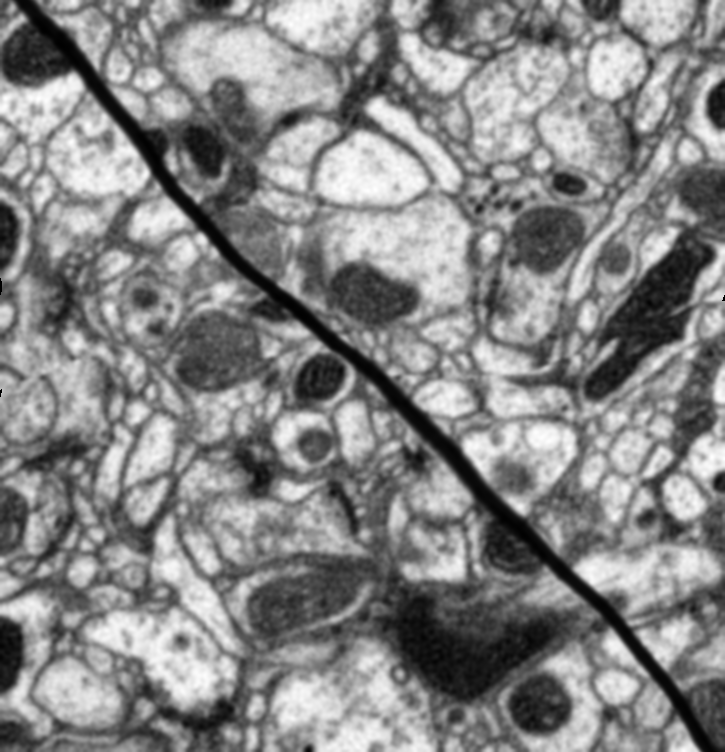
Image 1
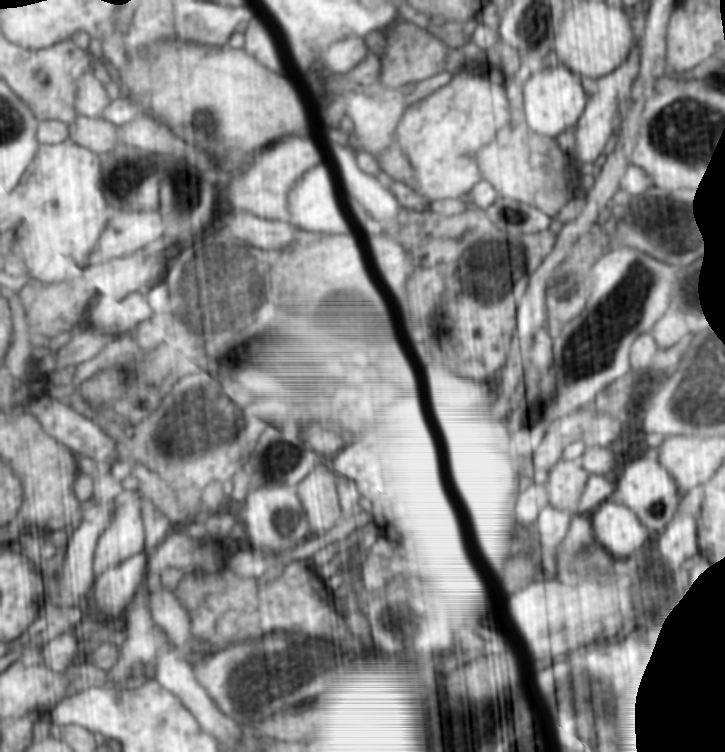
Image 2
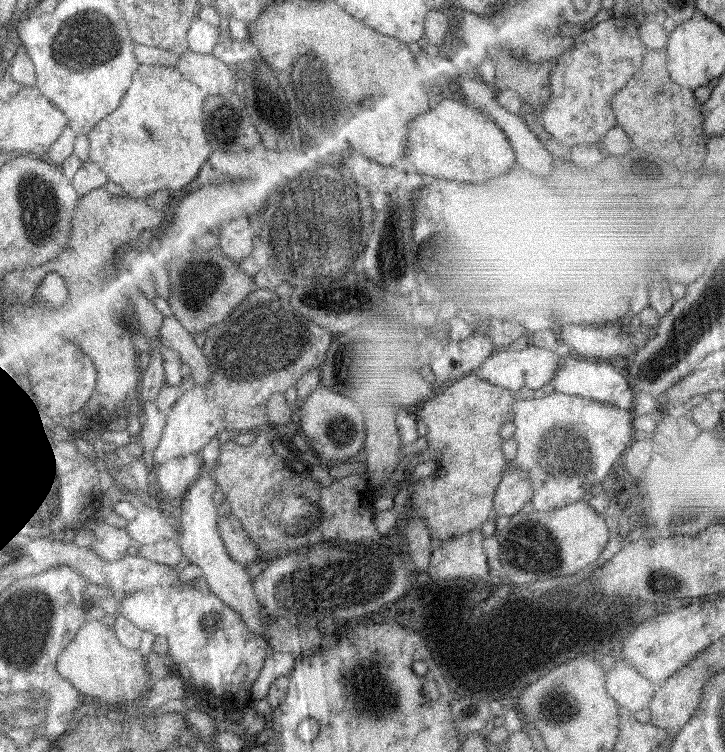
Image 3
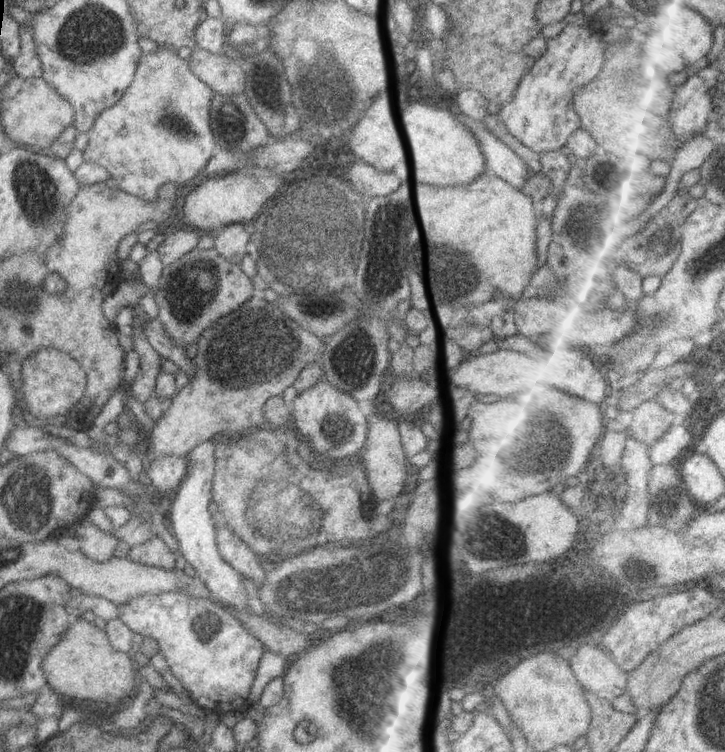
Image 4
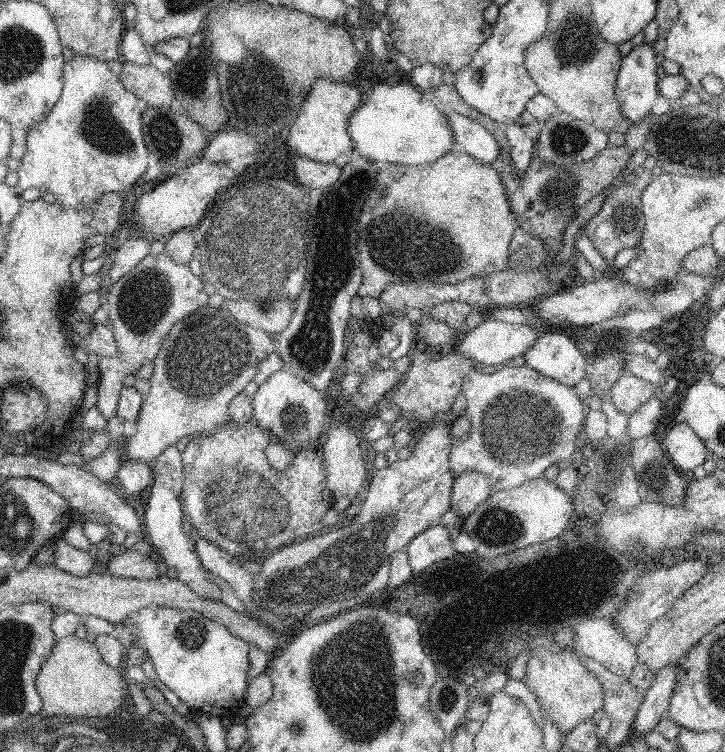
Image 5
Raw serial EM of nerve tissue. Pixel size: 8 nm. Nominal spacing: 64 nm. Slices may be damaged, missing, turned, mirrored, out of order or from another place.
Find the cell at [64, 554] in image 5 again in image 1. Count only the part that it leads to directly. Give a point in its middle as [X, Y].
[81, 571]

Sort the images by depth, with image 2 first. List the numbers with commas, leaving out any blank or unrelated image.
2, 1, 3, 4, 5

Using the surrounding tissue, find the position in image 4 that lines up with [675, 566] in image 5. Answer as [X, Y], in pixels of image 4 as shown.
[676, 597]

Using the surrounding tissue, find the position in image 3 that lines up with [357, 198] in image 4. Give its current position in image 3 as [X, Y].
[364, 195]

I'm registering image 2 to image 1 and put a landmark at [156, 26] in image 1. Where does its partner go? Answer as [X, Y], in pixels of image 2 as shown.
[132, 59]

